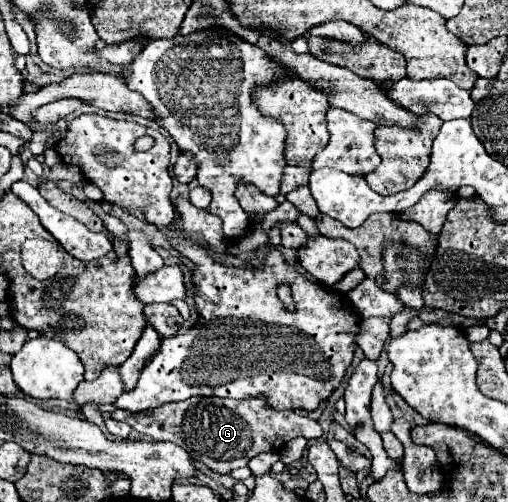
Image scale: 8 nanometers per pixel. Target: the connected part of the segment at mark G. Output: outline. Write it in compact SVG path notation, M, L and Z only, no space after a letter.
M190 398L186 402L164 404L146 412L114 410L110 418L128 422L140 434L148 434L154 440L168 440L192 454L194 462L204 464L212 472L230 474L234 468L246 466L254 456L262 452L280 452L292 438L304 436L306 440L320 440L324 436L320 424L294 410L272 410L264 398L228 400L228 398Z

